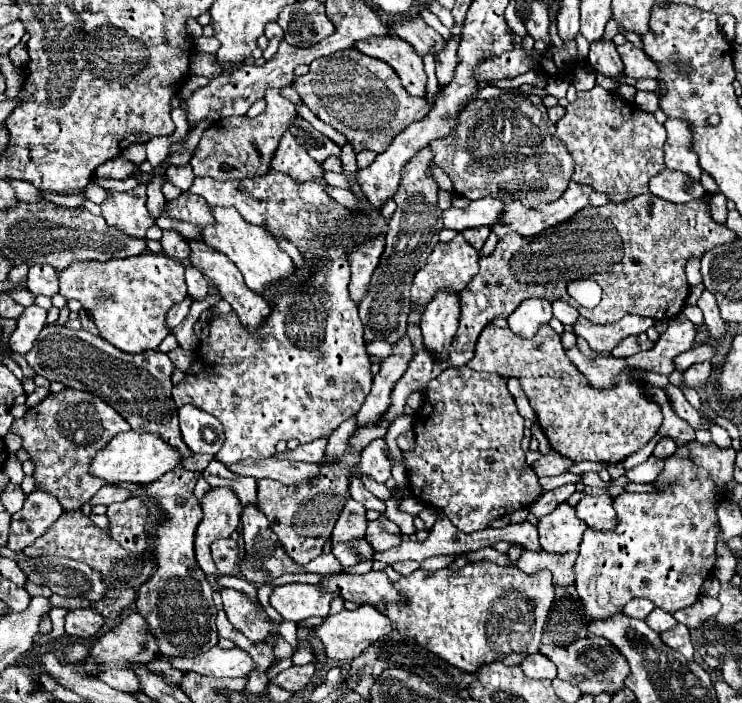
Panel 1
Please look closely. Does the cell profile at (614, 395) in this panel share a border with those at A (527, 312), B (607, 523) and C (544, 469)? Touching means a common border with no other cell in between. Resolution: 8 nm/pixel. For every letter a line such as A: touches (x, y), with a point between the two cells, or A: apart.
A: touches (526, 337)
B: apart
C: touches (563, 455)

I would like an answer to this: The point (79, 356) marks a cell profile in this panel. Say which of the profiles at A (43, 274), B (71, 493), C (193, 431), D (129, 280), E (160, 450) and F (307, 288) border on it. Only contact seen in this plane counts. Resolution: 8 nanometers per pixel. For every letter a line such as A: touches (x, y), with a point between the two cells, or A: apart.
A: apart
B: touches (103, 401)
C: touches (181, 434)
D: touches (122, 349)
E: touches (164, 440)
F: touches (172, 398)

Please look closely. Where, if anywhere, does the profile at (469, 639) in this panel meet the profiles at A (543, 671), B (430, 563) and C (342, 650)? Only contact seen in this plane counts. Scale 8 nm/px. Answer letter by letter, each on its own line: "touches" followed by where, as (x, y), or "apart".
A: touches (527, 656)
B: touches (433, 570)
C: touches (389, 619)

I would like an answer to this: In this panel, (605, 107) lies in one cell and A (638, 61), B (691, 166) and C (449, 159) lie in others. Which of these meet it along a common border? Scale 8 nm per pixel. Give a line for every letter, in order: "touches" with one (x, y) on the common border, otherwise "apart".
A: apart
B: touches (663, 146)
C: touches (567, 151)

